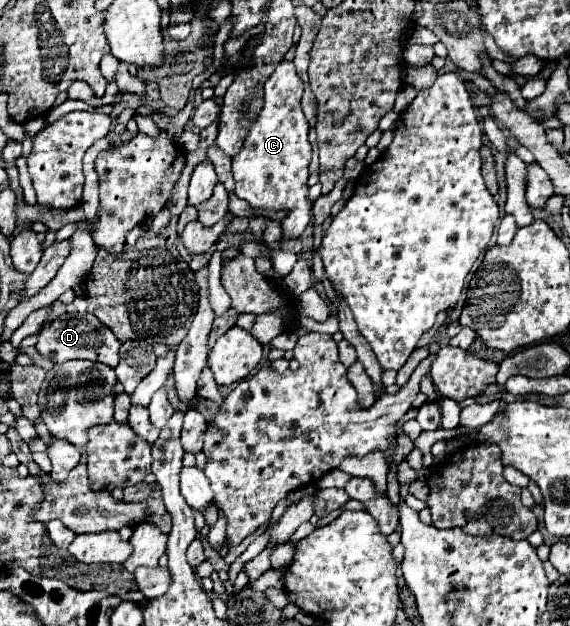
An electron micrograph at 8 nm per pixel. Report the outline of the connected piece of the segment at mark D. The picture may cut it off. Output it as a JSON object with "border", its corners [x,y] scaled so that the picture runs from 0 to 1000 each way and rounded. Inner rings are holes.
{"border":[[[116,498],[98,511],[84,514],[67,530],[67,550],[63,550],[63,559],[98,581],[144,572],[144,575],[168,575],[196,588],[207,581],[207,556],[211,543],[165,502],[147,502],[140,508],[133,498]]]}

